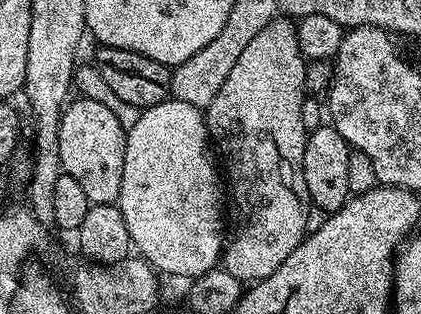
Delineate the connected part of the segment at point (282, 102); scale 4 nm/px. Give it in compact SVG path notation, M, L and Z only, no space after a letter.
M278 17L261 29L259 35L248 42L247 49L243 49L243 53L239 53L235 65L231 68L231 73L227 73L227 81L223 81L223 85L219 85L219 93L215 93L215 101L211 101L211 105L204 108L205 128L209 130L209 138L223 164L223 171L228 182L229 179L233 182L233 203L237 206L237 228L234 231L232 228L231 238L222 250L220 266L227 273L231 273L231 277L241 280L242 284L252 285L260 279L271 277L271 273L275 273L275 269L279 269L279 265L283 265L283 261L287 261L287 257L291 257L291 253L295 253L295 249L306 237L311 206L307 193L307 180L303 177L303 149L307 132L303 125L302 106L306 97L307 60L299 49L296 22L292 18Z

